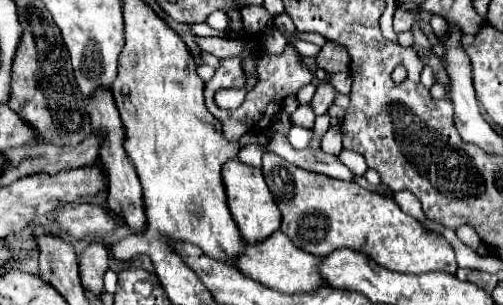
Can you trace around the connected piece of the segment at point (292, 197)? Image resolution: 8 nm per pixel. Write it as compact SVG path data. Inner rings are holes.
M263 155L263 175L281 211L281 231L303 251L325 257L327 253L349 247L369 255L381 267L399 273L457 271L455 251L443 235L425 231L411 215L403 213L395 199L365 191L353 181L339 181L291 165L279 155Z

